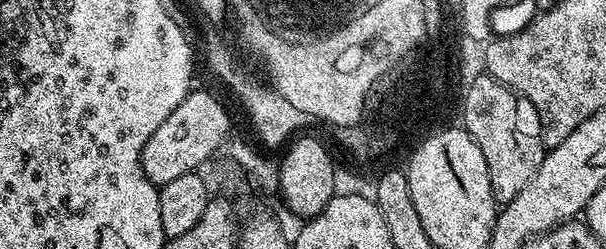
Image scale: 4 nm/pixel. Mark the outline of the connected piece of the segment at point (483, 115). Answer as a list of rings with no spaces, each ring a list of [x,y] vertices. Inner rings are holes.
[[[481,74],[464,96],[462,128],[471,136],[478,150],[482,150],[482,158],[486,158],[486,170],[490,174],[494,198],[501,205],[518,198],[526,182],[538,174],[538,166],[542,166],[544,161],[546,145],[540,136],[538,110],[534,110],[527,98],[517,96],[493,76]]]

